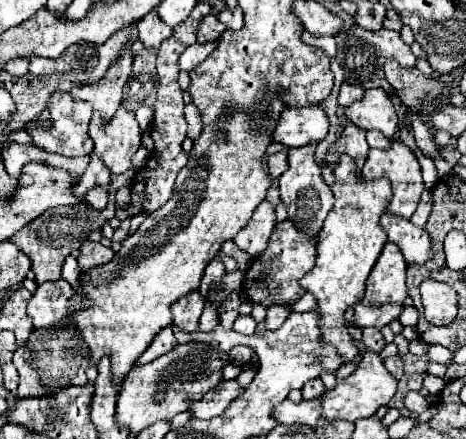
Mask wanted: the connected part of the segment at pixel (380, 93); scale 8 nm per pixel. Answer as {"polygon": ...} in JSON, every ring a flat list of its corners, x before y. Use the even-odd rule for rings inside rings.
{"polygon":[[381,87,367,89,359,101,353,101,345,109,345,115,357,127,365,131,377,129,389,139,393,139,399,131,399,117,395,113,395,107]]}

